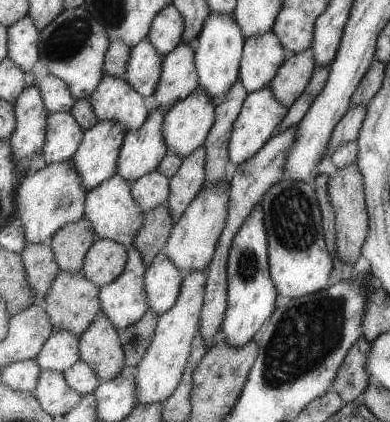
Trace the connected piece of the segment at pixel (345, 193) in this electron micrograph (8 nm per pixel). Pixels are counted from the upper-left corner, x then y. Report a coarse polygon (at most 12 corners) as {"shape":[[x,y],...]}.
{"shape":[[359,165],[330,175],[337,255],[357,263],[369,234]]}

